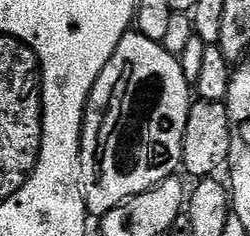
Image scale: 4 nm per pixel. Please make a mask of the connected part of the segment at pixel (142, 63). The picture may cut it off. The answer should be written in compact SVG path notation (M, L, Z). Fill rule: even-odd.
M135 30L125 33L125 37L119 42L115 54L109 56L109 61L104 70L99 74L95 86L89 95L89 102L85 105L85 127L81 130L81 186L85 190L85 207L88 215L94 218L106 216L115 206L143 194L149 188L154 188L159 182L170 179L173 171L181 168L181 151L183 150L183 130L187 130L187 114L191 103L191 82L184 77L180 59L164 48L161 42L151 38L143 38Z

